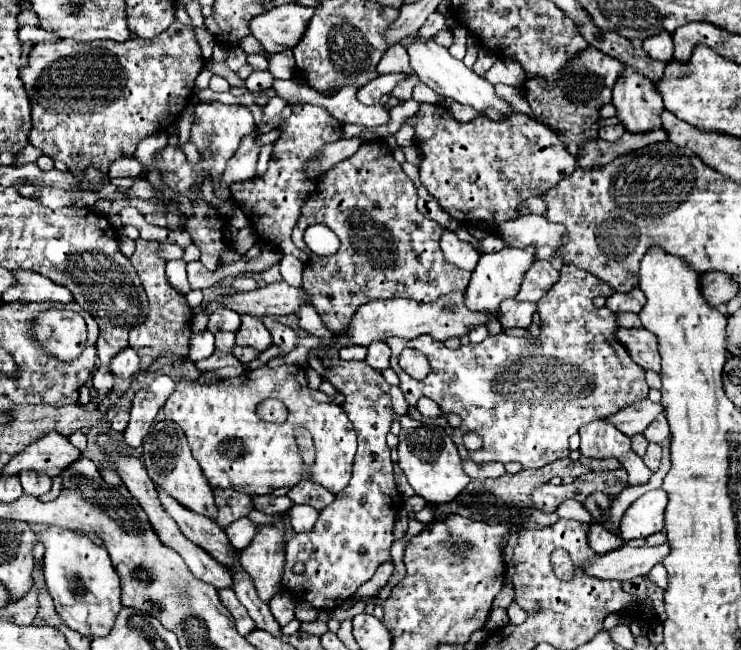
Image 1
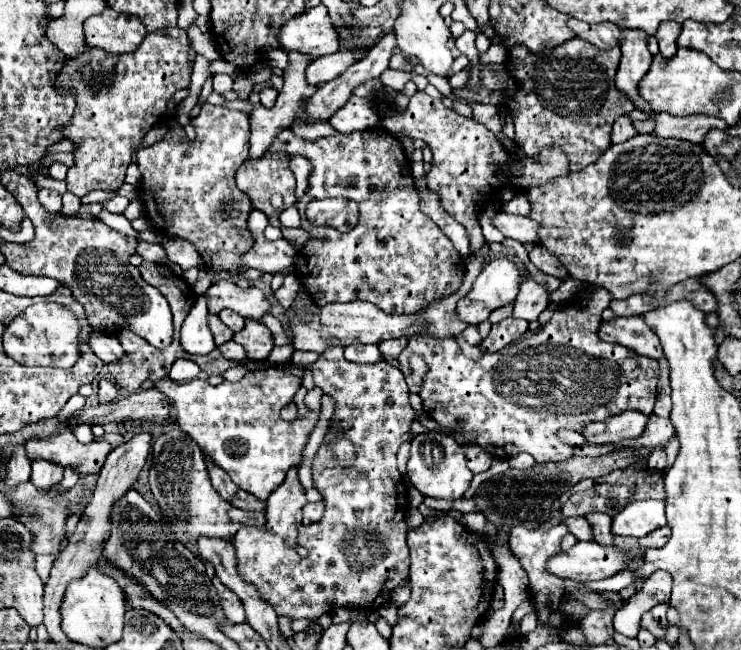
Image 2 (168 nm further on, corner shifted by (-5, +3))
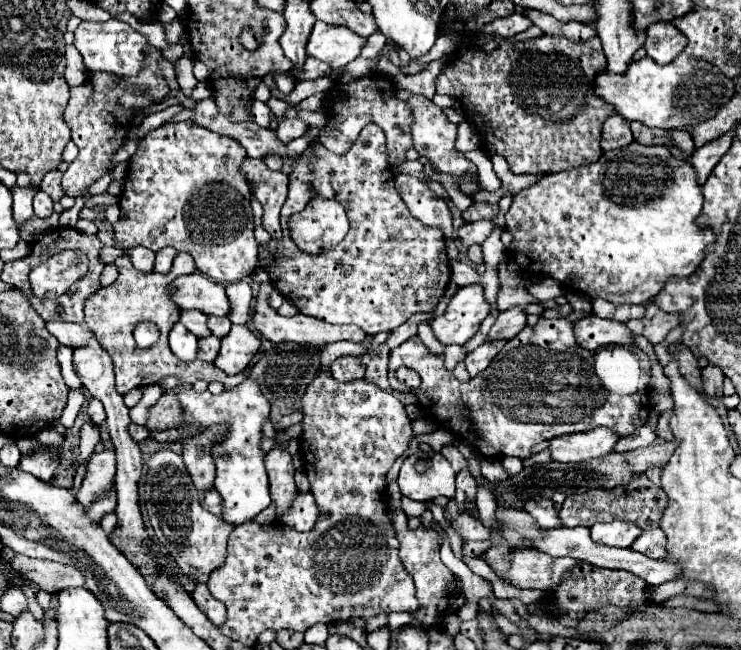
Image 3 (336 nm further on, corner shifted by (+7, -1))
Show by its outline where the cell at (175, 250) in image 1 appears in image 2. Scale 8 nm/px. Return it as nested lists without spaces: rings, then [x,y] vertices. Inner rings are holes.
[[[140,242],[140,244],[138,244],[136,254],[138,254],[138,256],[142,256],[144,260],[148,260],[148,262],[164,262],[164,264],[168,262],[166,252],[164,252],[164,248],[162,248],[160,244],[148,244],[148,242]]]

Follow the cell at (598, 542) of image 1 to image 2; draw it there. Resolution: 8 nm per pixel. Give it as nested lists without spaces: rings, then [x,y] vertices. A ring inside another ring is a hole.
[[[564,518],[562,522],[568,526],[570,534],[574,534],[578,540],[592,540],[592,526],[586,522],[586,518]]]

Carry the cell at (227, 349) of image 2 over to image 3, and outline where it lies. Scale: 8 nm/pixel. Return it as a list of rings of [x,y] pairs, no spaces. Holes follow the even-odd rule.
[[[208,336],[198,342],[198,358],[204,362],[214,362],[220,352],[220,338]]]

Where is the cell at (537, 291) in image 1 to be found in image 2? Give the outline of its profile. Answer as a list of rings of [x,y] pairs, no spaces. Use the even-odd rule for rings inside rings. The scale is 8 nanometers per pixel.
[[[528,278],[520,286],[520,292],[518,292],[516,302],[514,302],[512,316],[520,318],[520,320],[526,320],[526,322],[536,322],[540,312],[546,306],[548,306],[548,290],[542,284]]]

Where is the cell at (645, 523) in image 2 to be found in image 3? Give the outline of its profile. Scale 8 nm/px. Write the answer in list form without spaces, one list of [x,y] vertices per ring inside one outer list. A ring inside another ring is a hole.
[[[612,520],[612,522],[598,522],[590,528],[590,536],[594,542],[616,546],[616,548],[630,548],[632,542],[640,536],[640,526],[628,520]]]

